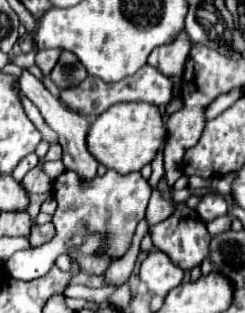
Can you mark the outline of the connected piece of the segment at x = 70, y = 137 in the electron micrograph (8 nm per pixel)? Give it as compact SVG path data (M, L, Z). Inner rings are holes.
M23 71L21 73L21 79L19 79L19 85L21 85L21 91L37 105L37 109L41 111L41 115L45 117L45 123L59 135L59 143L63 147L63 163L65 163L65 169L71 169L75 173L79 173L81 179L93 179L97 175L97 159L89 153L87 149L87 131L89 131L89 121L81 115L73 115L69 109L65 109L57 97L53 97L39 79L35 79L29 71Z

